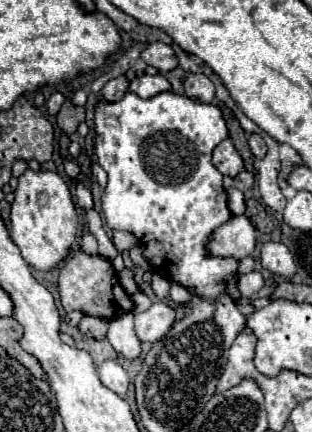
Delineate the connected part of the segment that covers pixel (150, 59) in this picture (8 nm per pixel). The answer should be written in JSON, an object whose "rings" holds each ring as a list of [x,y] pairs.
{"rings":[[[150,43],[142,51],[142,59],[146,61],[146,65],[156,67],[160,73],[168,73],[178,67],[178,57],[174,55],[174,49],[166,43]]]}

